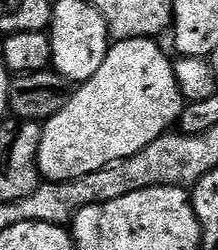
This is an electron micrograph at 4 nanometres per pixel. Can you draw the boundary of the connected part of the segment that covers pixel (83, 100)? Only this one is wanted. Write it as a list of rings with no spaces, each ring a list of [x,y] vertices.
[[[149,37],[114,41],[106,52],[104,63],[100,63],[100,71],[96,71],[92,79],[81,82],[75,88],[78,90],[69,94],[62,110],[42,125],[36,162],[39,174],[46,181],[71,181],[92,175],[92,171],[100,171],[120,159],[128,159],[144,151],[148,143],[163,136],[177,122],[182,115],[184,98],[174,75],[173,62],[166,58],[165,51],[158,44],[157,40]]]

